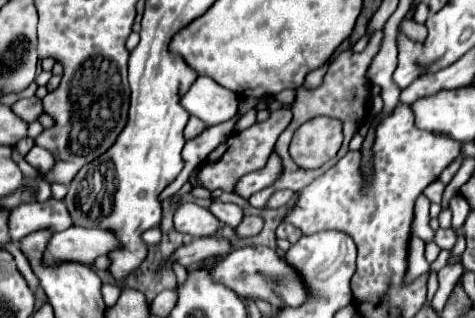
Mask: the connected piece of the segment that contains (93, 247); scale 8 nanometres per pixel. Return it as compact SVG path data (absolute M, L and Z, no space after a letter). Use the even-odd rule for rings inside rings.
M72 226L64 232L52 234L42 254L42 264L58 266L62 262L80 262L90 266L94 258L108 254L116 246L116 238L112 238L110 232L98 228Z

